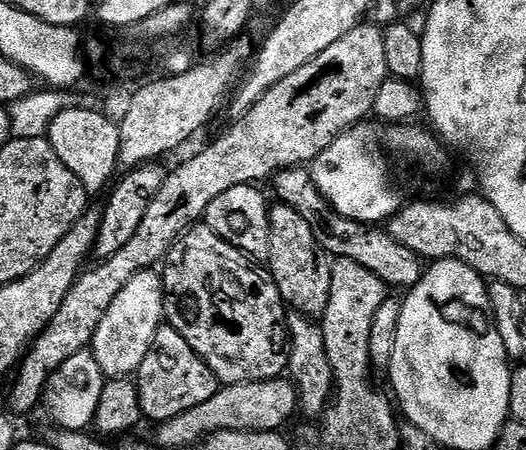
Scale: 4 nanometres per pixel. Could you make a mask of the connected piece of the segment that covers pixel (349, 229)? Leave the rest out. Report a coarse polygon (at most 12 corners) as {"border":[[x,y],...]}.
{"border":[[306,167],[273,178],[274,199],[315,229],[328,257],[410,290],[423,257],[382,227],[346,220]]}

